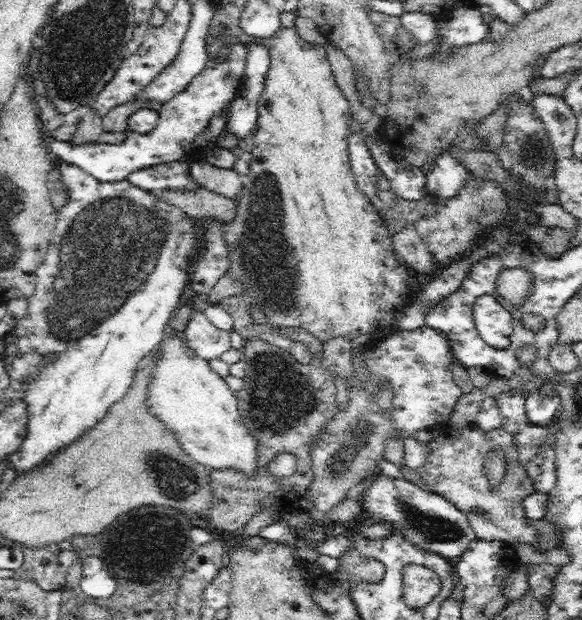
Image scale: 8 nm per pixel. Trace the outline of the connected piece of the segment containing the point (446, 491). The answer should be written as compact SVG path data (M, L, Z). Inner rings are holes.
M473 425L473 427L464 428L461 431L454 431L452 433L449 433L449 435L445 435L445 433L440 434L436 439L427 443L427 448L429 448L429 455L427 455L425 461L423 462L423 465L429 465L429 477L425 477L424 480L426 487L431 492L441 494L443 497L445 497L446 501L451 501L451 504L455 505L457 509L459 509L462 513L466 514L467 521L469 522L469 525L473 528L473 531L475 532L477 539L485 541L501 540L511 545L519 543L530 543L535 547L537 552L540 551L540 549L538 549L537 530L533 525L531 525L531 520L526 517L526 514L524 513L524 509L522 507L522 503L525 500L525 498L533 493L536 493L535 488L533 487L532 480L528 477L528 474L525 472L525 469L518 462L518 450L516 448L516 444L514 443L513 437L507 431L504 431L502 427L500 427L493 429L493 431L491 431L487 435L483 434L483 432L479 430L478 426ZM493 451L501 451L502 453L504 453L504 457L506 460L505 478L503 479L503 482L501 484L495 485L495 487L492 487L492 485L489 484L489 478L487 478L487 474L485 474L485 459L489 455L489 453L493 453Z

